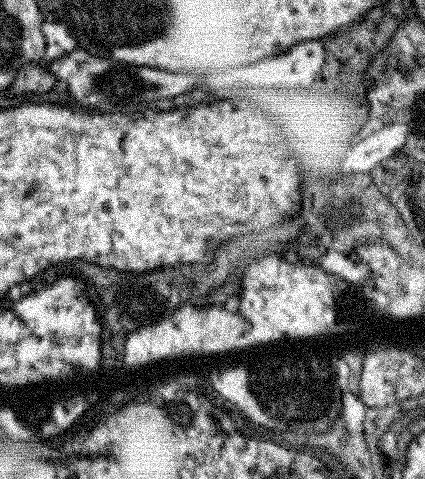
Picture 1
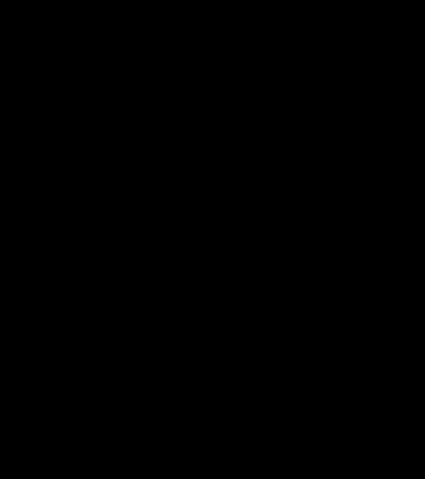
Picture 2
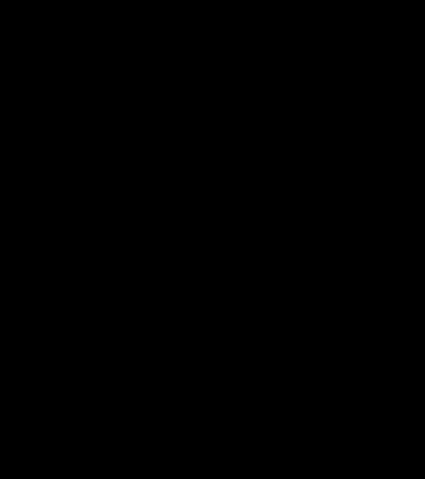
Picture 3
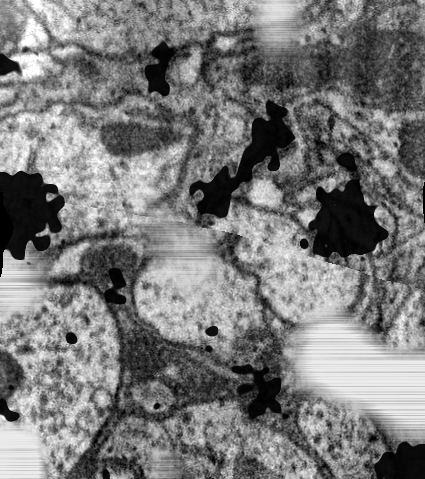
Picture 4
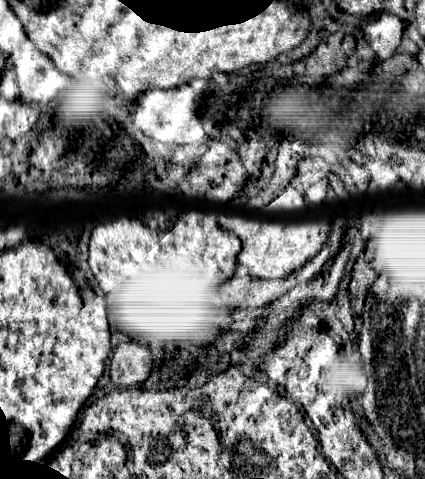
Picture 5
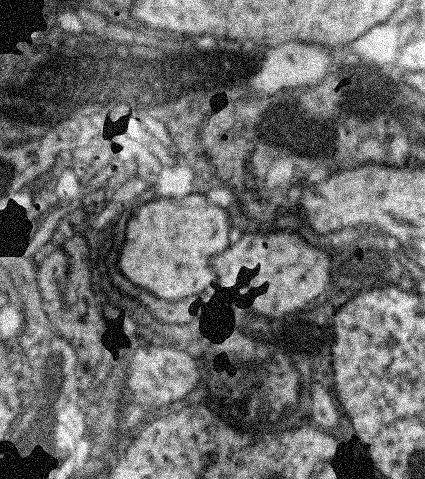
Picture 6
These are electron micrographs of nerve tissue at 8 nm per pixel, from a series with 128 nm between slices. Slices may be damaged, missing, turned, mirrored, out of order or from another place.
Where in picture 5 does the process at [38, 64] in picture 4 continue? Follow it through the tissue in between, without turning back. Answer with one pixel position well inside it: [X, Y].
[1, 124]

